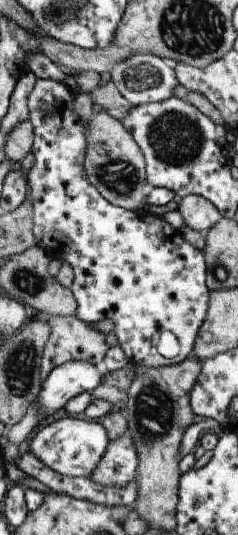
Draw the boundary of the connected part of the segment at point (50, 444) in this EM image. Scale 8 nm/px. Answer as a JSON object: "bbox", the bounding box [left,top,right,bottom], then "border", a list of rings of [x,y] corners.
{"bbox":[29,414,110,477],"border":[[[61,414],[41,424],[39,432],[29,445],[30,453],[56,473],[66,477],[87,477],[99,464],[109,443],[110,438],[101,423],[87,422]]]}

